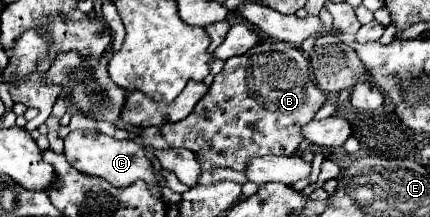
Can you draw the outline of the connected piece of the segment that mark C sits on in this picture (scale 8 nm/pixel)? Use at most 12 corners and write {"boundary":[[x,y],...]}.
{"boundary":[[96,129],[64,139],[72,167],[114,187],[144,181],[162,199],[144,147]]}

